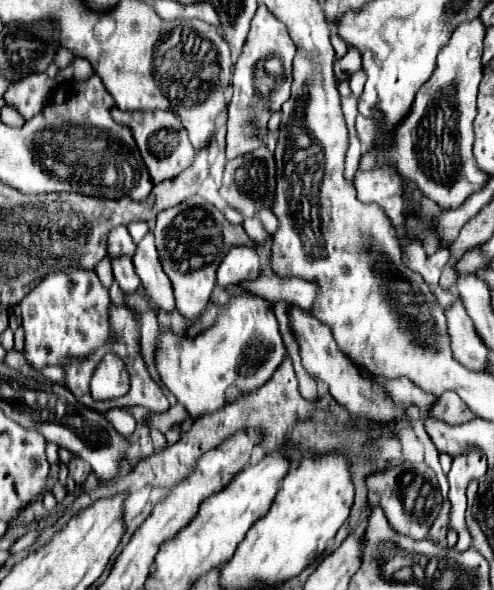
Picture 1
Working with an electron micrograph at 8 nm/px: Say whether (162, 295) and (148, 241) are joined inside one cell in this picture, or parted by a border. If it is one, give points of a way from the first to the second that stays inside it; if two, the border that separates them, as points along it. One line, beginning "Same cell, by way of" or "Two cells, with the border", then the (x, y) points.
Same cell, by way of (155, 288)

